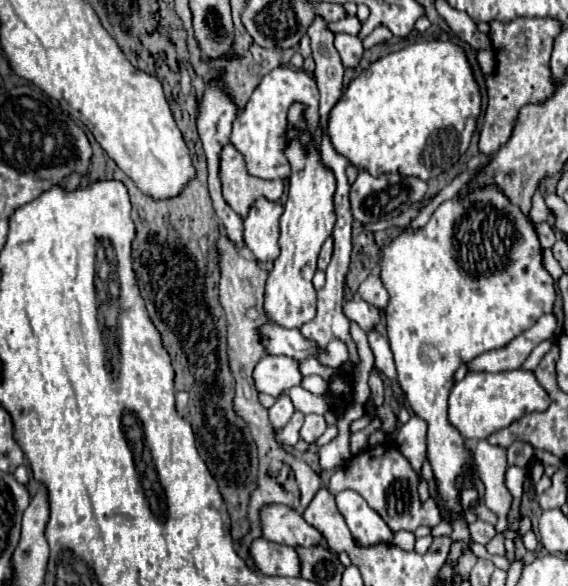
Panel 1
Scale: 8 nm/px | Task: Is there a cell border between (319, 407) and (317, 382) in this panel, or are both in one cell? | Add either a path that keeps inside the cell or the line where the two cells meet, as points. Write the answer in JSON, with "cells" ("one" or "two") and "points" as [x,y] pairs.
{"cells":"two","points":[[300,385],[305,390],[307,390],[308,392],[312,392],[316,396],[323,395]]}

